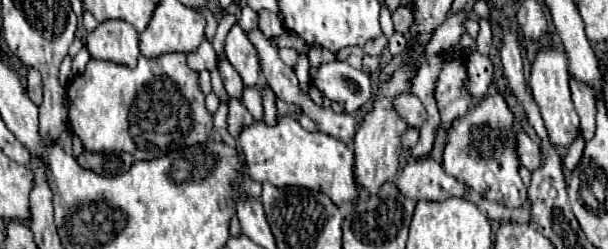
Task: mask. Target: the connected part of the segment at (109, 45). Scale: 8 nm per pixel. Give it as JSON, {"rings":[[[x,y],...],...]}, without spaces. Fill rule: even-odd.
{"rings":[[[110,19],[100,23],[86,39],[86,47],[94,59],[110,61],[124,67],[136,67],[138,51],[138,31],[130,23]]]}

